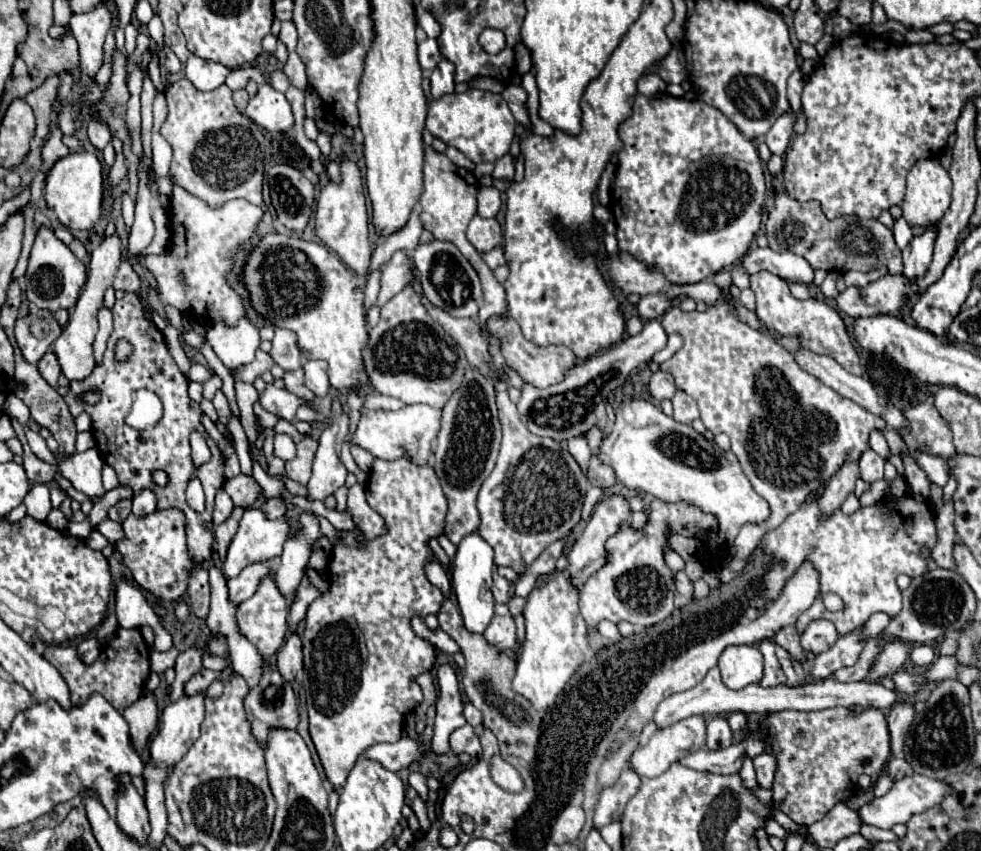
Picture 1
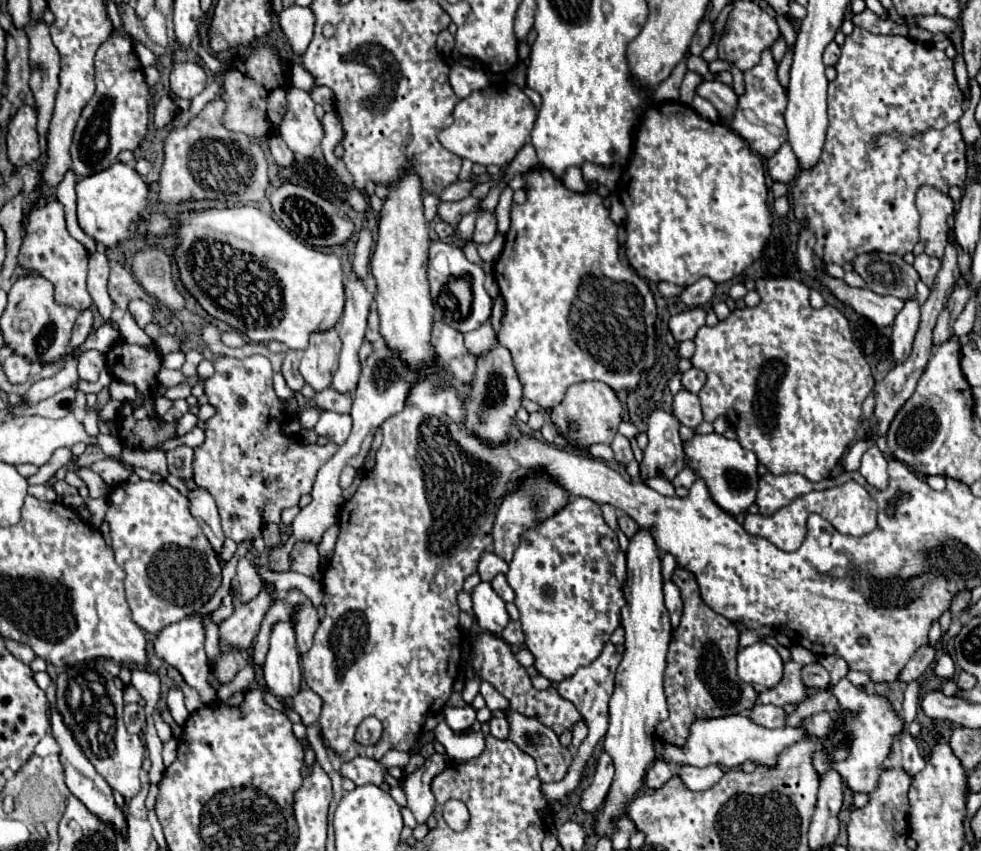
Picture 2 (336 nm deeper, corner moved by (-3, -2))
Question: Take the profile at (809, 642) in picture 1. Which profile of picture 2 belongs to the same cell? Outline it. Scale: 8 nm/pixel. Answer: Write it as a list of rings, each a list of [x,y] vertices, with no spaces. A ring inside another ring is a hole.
[[[810,663],[802,667],[802,679],[806,687],[816,687],[816,689],[828,689],[830,685],[830,675],[820,663]]]

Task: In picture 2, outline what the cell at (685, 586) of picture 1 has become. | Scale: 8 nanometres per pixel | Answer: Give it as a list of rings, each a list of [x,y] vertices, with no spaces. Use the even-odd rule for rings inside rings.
[[[620,515],[618,517],[618,525],[626,533],[626,537],[632,537],[638,531],[638,523],[630,515]]]

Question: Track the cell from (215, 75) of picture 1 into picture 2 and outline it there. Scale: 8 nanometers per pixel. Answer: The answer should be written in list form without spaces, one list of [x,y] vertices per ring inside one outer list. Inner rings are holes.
[[[178,63],[170,71],[170,93],[174,97],[192,99],[206,87],[206,73],[196,63]]]

